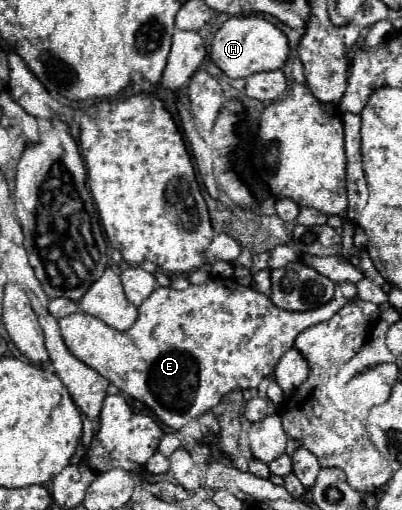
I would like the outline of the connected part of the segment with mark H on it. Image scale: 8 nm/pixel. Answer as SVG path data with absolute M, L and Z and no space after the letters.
M229 17L211 41L211 61L229 77L249 77L257 71L282 69L290 54L286 35L262 17Z

